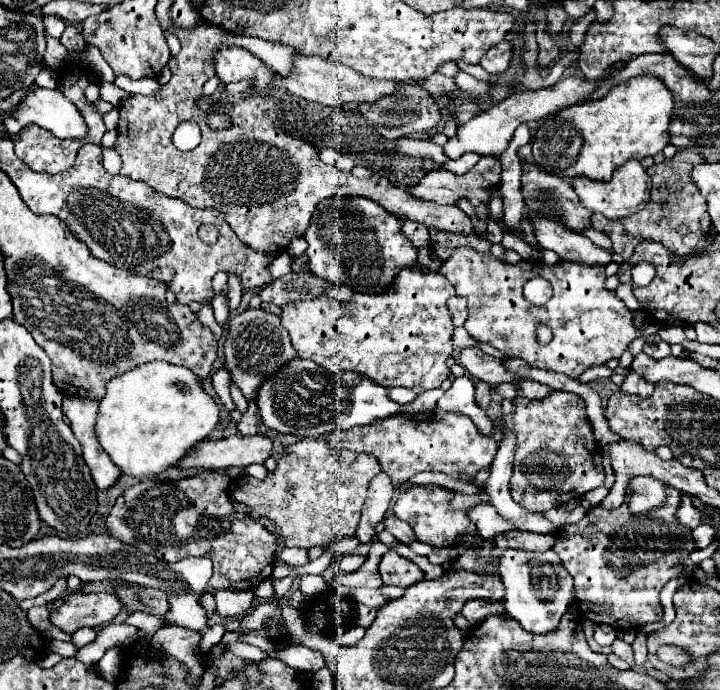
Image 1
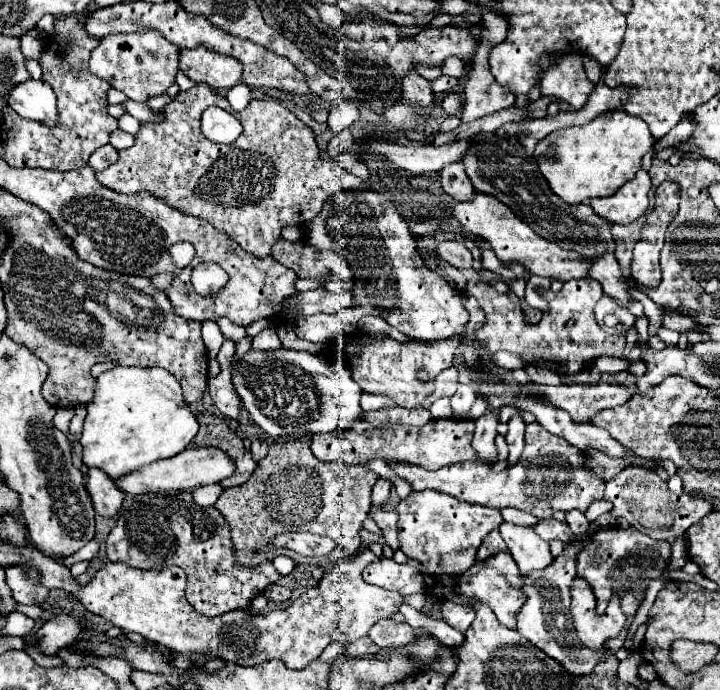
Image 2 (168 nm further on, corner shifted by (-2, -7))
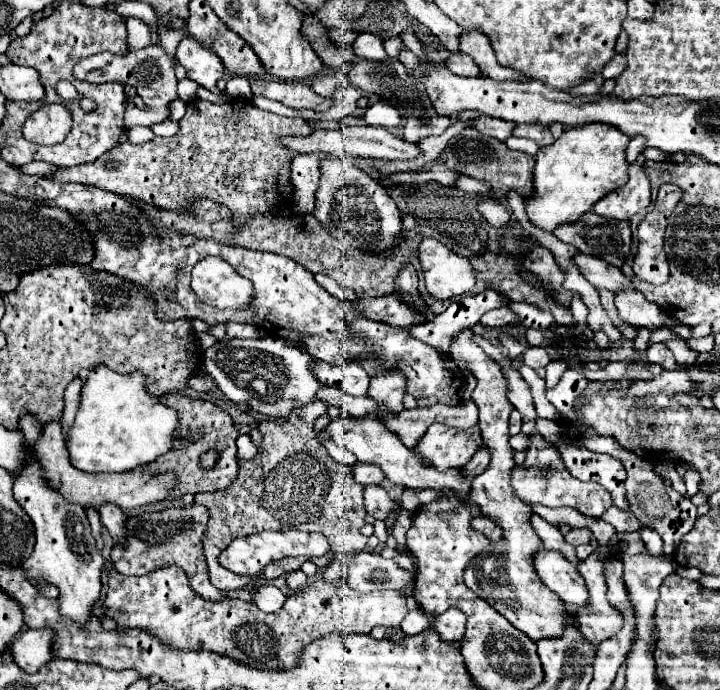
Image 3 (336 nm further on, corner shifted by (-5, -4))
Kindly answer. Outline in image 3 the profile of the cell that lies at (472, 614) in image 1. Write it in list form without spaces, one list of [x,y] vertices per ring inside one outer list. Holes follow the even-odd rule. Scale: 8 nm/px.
[[[448,609],[446,613],[438,615],[434,621],[434,629],[440,635],[442,641],[460,641],[464,637],[464,627],[466,627],[466,617],[460,609]]]

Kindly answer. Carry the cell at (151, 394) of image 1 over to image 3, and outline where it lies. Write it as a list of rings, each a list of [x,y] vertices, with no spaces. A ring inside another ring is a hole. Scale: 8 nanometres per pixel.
[[[98,365],[90,371],[80,391],[80,407],[66,437],[70,463],[80,471],[132,471],[138,465],[156,461],[172,447],[176,423],[178,413],[162,405],[158,397],[146,393],[142,373],[118,375],[106,365]]]

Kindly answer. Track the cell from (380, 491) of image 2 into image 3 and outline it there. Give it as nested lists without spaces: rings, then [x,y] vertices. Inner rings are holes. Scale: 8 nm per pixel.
[[[356,461],[354,467],[352,467],[352,473],[354,473],[354,479],[362,485],[368,485],[368,483],[380,483],[384,479],[384,471],[376,465],[368,465],[368,463],[360,463]]]

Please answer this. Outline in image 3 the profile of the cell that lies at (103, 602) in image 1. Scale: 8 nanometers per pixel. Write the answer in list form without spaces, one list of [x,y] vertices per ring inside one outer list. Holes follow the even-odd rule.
[[[26,629],[18,639],[12,641],[12,661],[26,669],[26,673],[36,673],[44,663],[52,659],[52,629]]]

